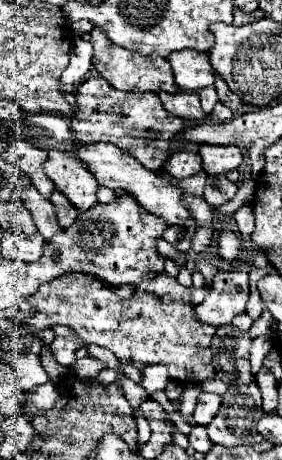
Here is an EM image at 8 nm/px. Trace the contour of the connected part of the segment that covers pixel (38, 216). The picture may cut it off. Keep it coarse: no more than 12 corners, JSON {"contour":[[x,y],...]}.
{"contour":[[34,187],[20,193],[38,233],[50,241],[60,233],[50,199]]}

